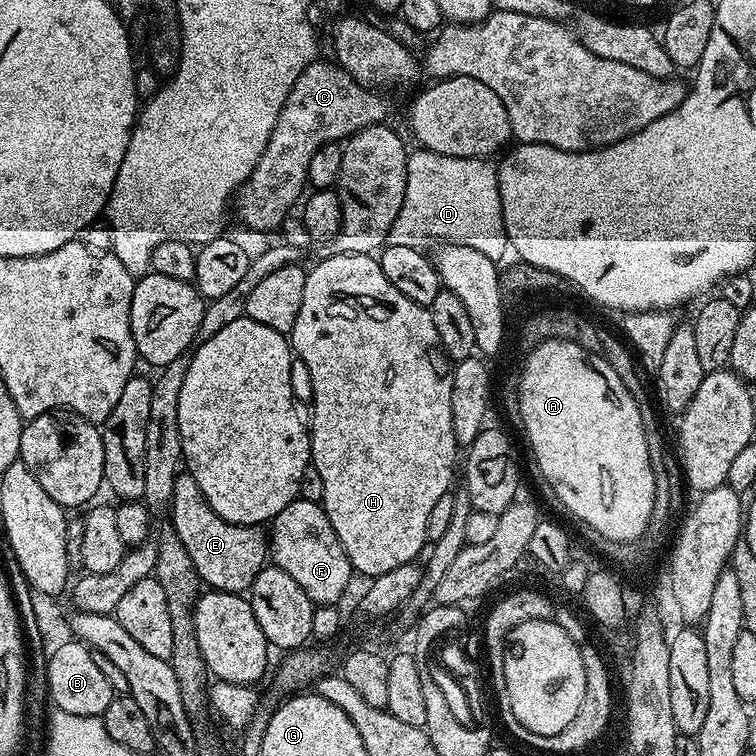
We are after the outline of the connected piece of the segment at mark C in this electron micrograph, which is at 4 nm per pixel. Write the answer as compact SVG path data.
M317 58L308 64L306 70L302 70L302 74L298 74L298 82L294 82L278 118L272 125L268 145L258 166L254 166L250 178L234 197L234 216L236 212L237 218L246 227L253 228L256 232L268 232L271 228L278 227L287 218L288 211L295 206L296 199L298 199L298 204L301 197L305 195L304 188L306 189L308 184L310 158L314 158L314 154L323 144L343 142L358 130L362 130L366 126L383 124L389 119L387 117L388 104L376 92L379 91L375 87L360 84L345 68L335 62L327 64L323 58Z

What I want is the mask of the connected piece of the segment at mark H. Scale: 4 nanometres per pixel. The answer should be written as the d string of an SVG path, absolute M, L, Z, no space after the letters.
M338 254L331 256L325 260L316 260L313 263L313 268L310 267L306 272L306 290L302 290L302 306L298 306L298 318L292 327L290 336L290 343L292 345L293 353L304 363L304 368L308 371L308 380L312 383L312 420L310 416L310 435L312 437L312 459L310 461L311 467L318 470L318 474L322 477L326 494L322 501L324 506L324 513L326 518L330 518L330 526L334 526L334 534L338 534L338 542L342 542L342 550L346 550L346 558L350 558L352 563L353 573L359 574L360 572L365 578L373 576L381 576L386 574L386 570L398 570L398 566L403 564L411 564L420 555L425 543L429 541L426 534L426 521L430 515L430 509L438 503L438 498L449 495L452 484L452 475L457 475L458 472L458 456L456 460L456 451L458 445L454 438L454 418L450 418L450 390L452 389L452 370L453 365L450 363L447 354L444 353L444 347L440 345L438 338L438 330L434 330L434 318L431 311L425 305L418 302L410 302L410 298L406 298L406 294L401 294L399 290L394 290L394 286L390 286L390 278L386 278L386 274L382 274L382 266L379 259L375 255L363 256L362 254Z

